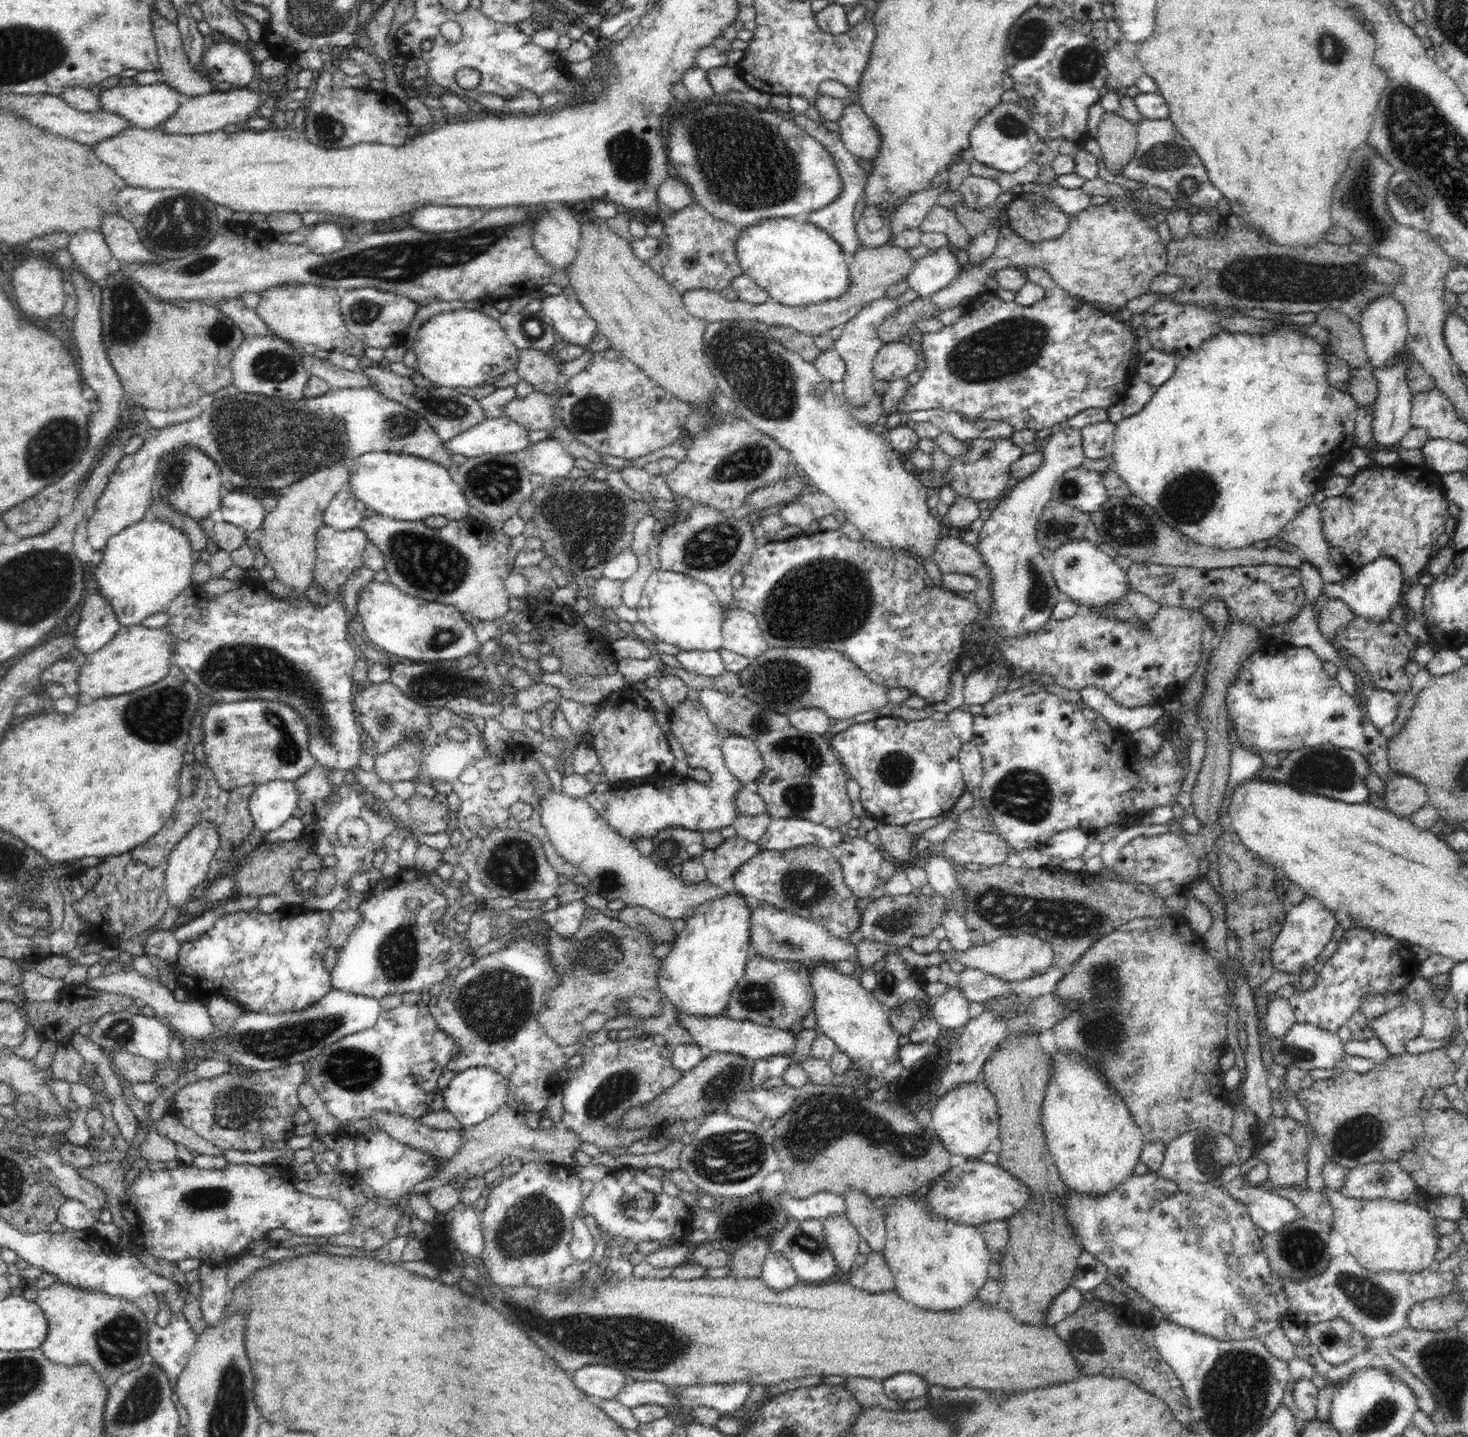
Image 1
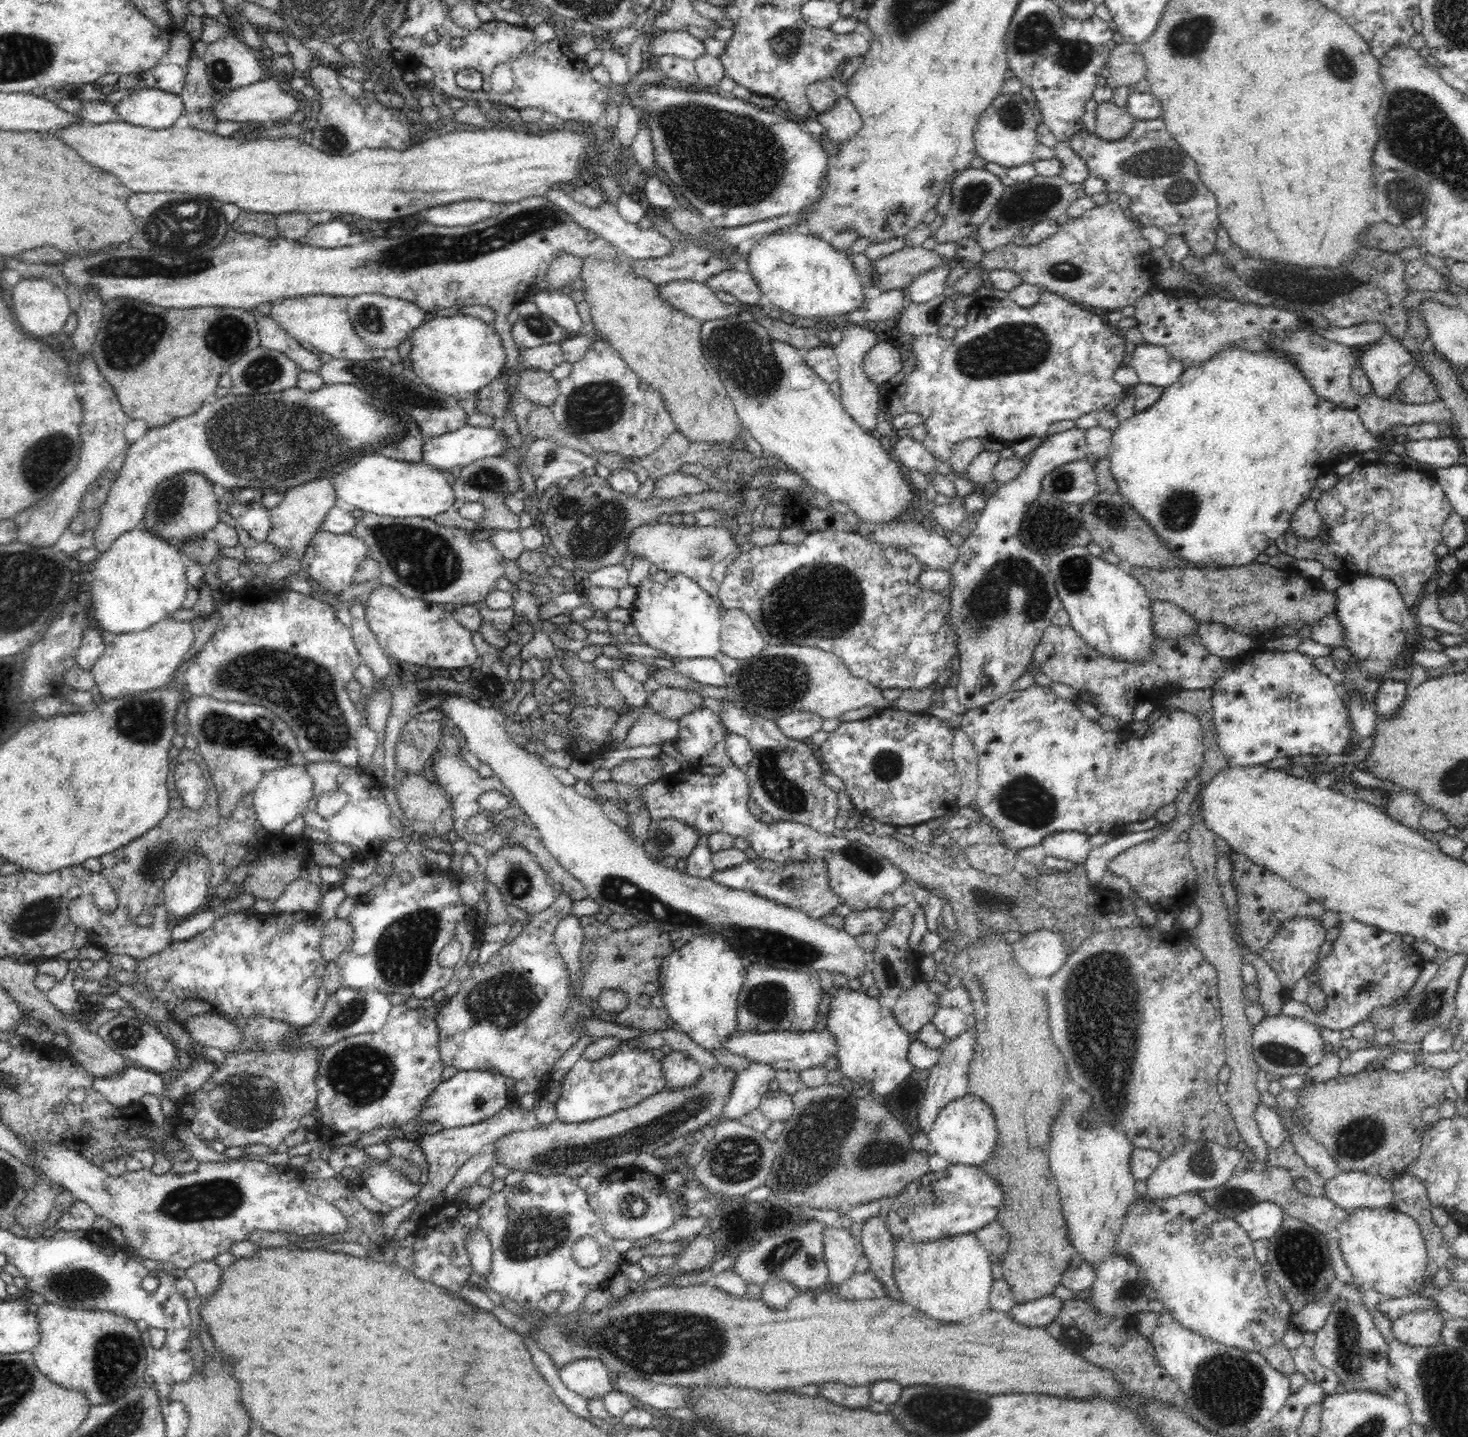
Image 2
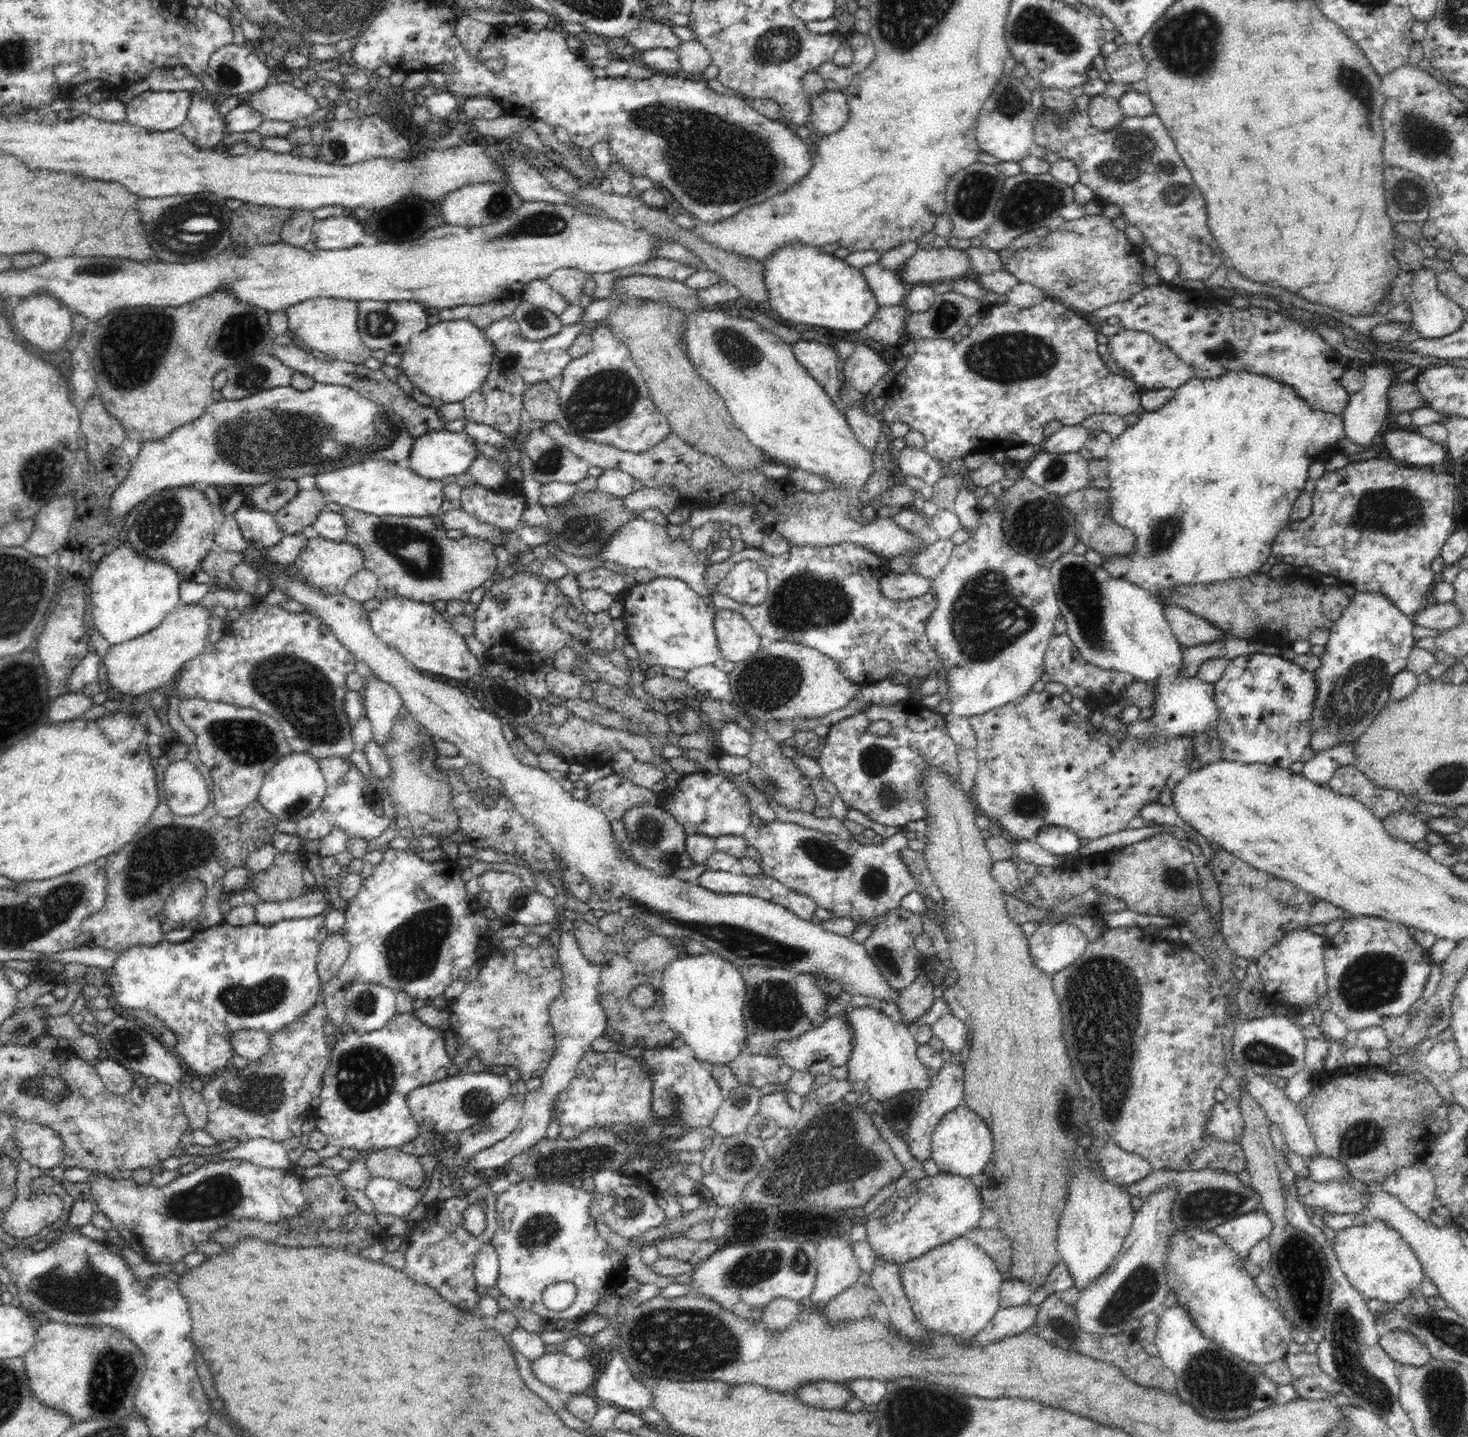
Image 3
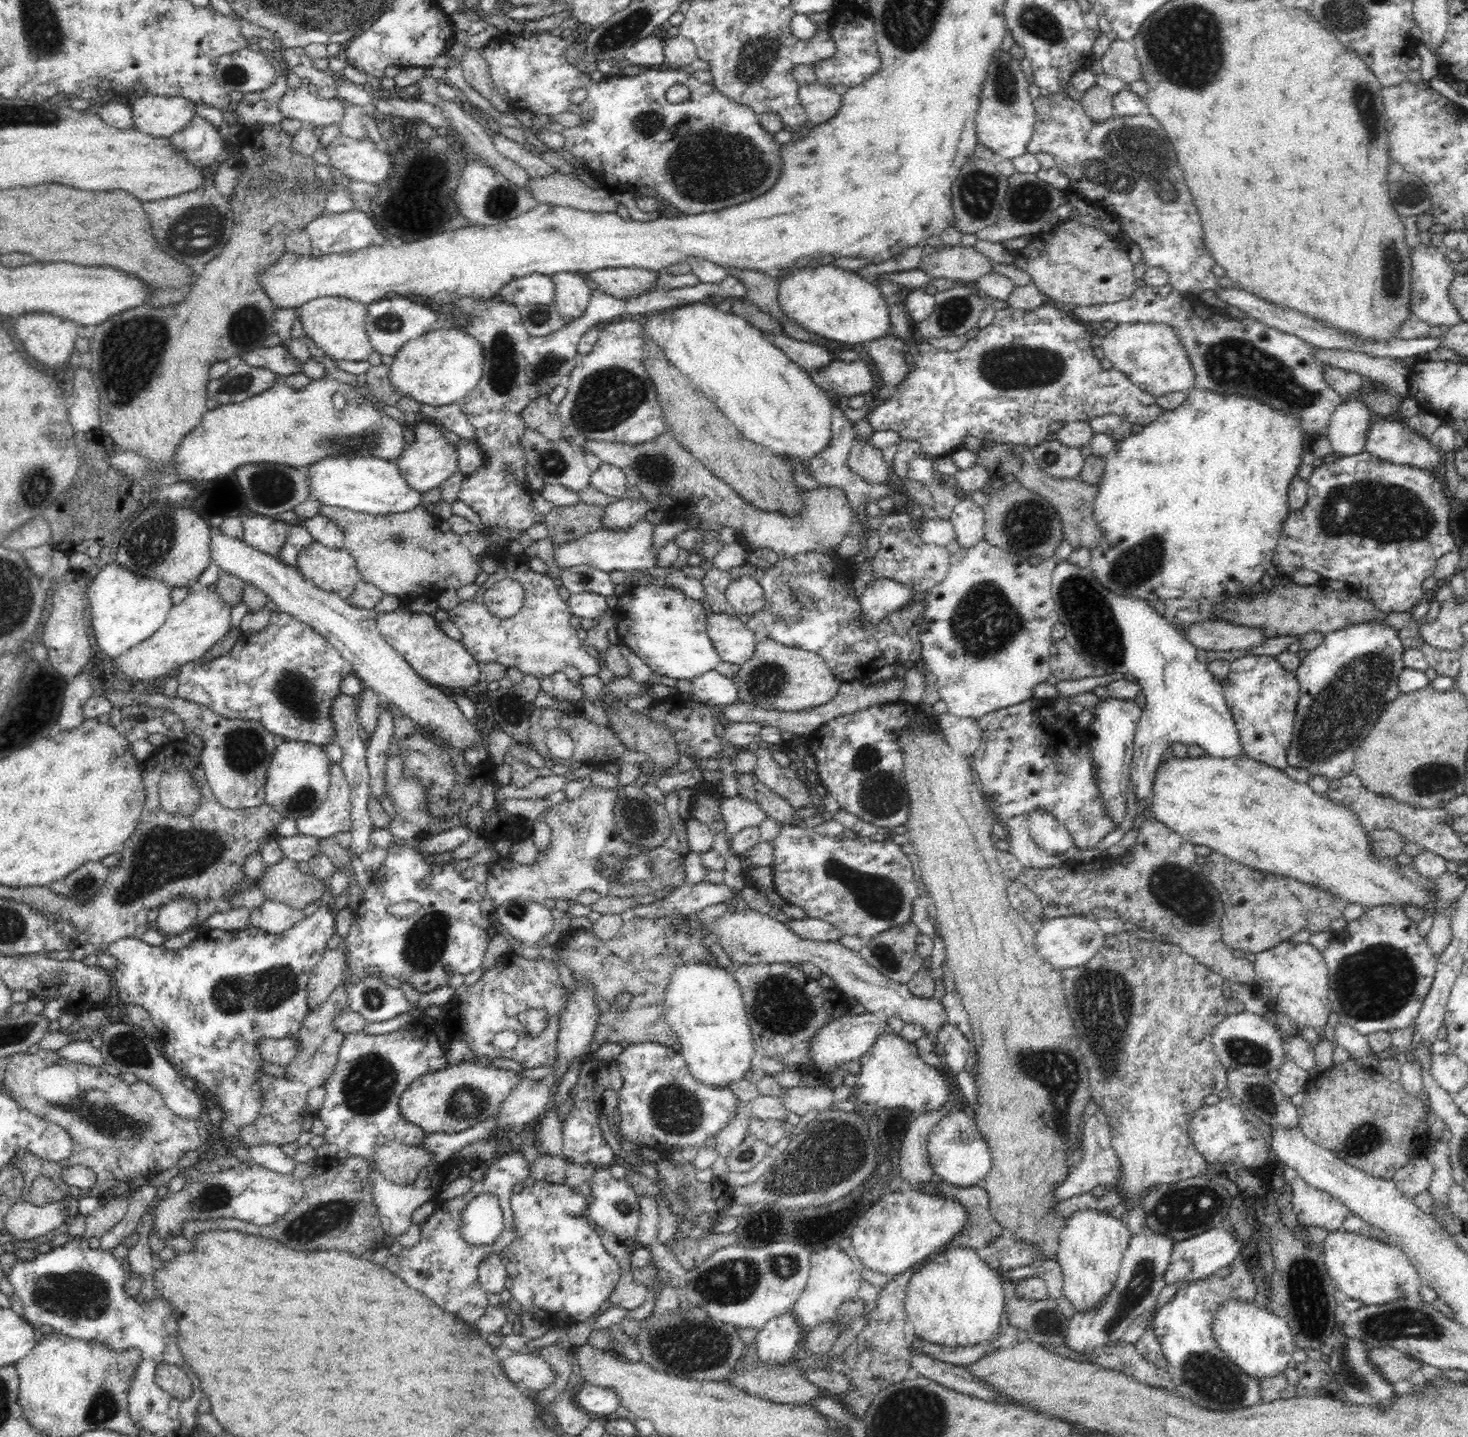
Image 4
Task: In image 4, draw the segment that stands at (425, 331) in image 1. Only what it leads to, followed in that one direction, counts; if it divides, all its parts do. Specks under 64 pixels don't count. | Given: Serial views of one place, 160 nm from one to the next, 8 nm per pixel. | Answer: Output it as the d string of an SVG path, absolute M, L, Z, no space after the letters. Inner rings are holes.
M442 328L419 336L419 338L402 346L400 351L394 355L389 377L396 390L399 390L403 396L410 396L420 404L430 404L432 406L459 404L465 397L468 397L468 394L475 389L476 383L481 379L483 362L484 351L482 351L482 345L474 339L474 336L464 333L462 328Z

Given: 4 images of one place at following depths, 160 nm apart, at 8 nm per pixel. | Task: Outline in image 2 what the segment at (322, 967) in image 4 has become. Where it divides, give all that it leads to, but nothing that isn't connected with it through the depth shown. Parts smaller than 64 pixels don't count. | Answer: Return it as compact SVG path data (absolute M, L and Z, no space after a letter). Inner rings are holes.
M336 918L325 923L321 940L321 957L323 962L330 964L348 948L353 941L353 928L347 919Z

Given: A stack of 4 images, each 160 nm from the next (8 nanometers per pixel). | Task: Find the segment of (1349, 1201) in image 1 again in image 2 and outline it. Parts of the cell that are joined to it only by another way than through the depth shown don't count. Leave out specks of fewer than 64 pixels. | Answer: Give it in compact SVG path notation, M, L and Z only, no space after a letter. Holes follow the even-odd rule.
M1285 1130L1285 1140L1282 1146L1278 1149L1274 1148L1268 1150L1266 1165L1274 1168L1282 1167L1294 1171L1296 1176L1302 1177L1310 1182L1313 1187L1313 1192L1320 1193L1326 1182L1325 1178L1322 1178L1314 1169L1308 1167L1305 1160L1296 1154L1289 1134L1287 1134L1287 1130ZM1393 1206L1384 1208L1352 1208L1348 1218L1340 1222L1340 1251L1347 1267L1352 1271L1356 1281L1363 1286L1380 1292L1384 1297L1401 1298L1412 1295L1422 1284L1428 1264L1428 1252L1424 1237L1417 1222Z

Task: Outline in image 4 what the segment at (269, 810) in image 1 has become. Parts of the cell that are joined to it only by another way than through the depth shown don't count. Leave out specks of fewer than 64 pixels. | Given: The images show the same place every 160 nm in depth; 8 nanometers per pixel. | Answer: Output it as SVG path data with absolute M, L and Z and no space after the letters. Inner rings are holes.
M279 740L276 754L267 772L266 803L285 818L298 821L308 817L326 801L331 784L331 767L328 752L312 743Z

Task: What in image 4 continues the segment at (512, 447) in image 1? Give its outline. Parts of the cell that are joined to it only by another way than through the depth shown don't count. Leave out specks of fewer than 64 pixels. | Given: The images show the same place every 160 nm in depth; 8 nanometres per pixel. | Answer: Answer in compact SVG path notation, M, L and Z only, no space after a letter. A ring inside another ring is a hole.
M420 419L415 423L414 442L407 445L399 457L399 469L406 484L418 492L428 492L438 488L444 480L458 472L458 453L455 438L446 432L440 432L432 424L426 424Z

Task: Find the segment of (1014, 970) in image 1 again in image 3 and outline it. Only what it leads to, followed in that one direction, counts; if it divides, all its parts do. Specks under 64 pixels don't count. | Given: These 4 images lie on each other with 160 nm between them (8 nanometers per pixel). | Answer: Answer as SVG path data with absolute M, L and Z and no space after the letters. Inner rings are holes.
M1064 921L1041 924L1028 940L1032 963L1052 975L1076 962L1089 942L1078 925Z

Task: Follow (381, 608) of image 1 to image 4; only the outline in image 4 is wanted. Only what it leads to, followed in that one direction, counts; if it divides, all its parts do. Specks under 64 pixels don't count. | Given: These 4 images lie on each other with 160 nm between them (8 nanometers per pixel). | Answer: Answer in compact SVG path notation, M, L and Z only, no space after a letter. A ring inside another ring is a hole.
M403 603L395 611L380 613L376 618L376 626L382 638L404 657L420 678L430 684L446 688L465 688L479 682L479 662L460 641L452 639L440 630L438 622L430 613L416 613L408 609L407 603Z

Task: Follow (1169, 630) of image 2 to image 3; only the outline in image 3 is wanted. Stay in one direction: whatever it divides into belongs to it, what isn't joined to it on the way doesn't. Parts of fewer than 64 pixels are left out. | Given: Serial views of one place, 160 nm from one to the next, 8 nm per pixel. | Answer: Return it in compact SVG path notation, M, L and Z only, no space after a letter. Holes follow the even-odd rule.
M1171 604L1168 608L1164 608L1164 616L1170 623L1174 637L1185 648L1214 642L1222 636L1230 635L1216 625L1212 625L1208 620L1176 605Z

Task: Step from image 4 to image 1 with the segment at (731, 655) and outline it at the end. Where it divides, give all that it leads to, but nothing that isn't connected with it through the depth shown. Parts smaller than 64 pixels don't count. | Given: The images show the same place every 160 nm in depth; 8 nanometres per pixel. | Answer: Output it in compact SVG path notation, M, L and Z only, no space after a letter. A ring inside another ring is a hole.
M726 609L723 620L723 648L748 659L769 649L755 616L744 609Z

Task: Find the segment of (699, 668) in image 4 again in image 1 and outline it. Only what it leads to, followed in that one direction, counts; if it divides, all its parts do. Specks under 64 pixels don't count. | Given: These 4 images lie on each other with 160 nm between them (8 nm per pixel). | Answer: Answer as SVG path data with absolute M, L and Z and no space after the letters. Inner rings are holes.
M654 570L646 581L641 599L635 608L640 621L657 640L678 646L682 651L718 651L723 648L723 620L726 609L720 606L719 597L705 582L696 580L686 573Z

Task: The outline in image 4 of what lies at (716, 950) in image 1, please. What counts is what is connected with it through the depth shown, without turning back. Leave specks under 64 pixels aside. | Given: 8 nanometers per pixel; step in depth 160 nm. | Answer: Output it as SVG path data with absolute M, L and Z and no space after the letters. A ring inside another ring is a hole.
M682 964L678 966L678 968L674 968L674 970L672 970L667 986L667 992L665 993L664 1014L666 1021L668 1021L668 1024L672 1027L672 1031L675 1032L678 1042L682 1045L680 1052L687 1062L688 1070L693 1078L695 1078L698 1082L701 1082L706 1086L713 1086L714 1088L726 1088L730 1082L744 1079L744 1074L746 1074L746 1072L748 1072L748 1070L750 1070L753 1066L757 1055L754 1050L755 1043L753 1040L751 1026L749 1025L747 1019L747 1012L744 1003L741 988L737 984L736 979L733 977L732 972L730 972L729 969L718 965L710 966L709 964Z

